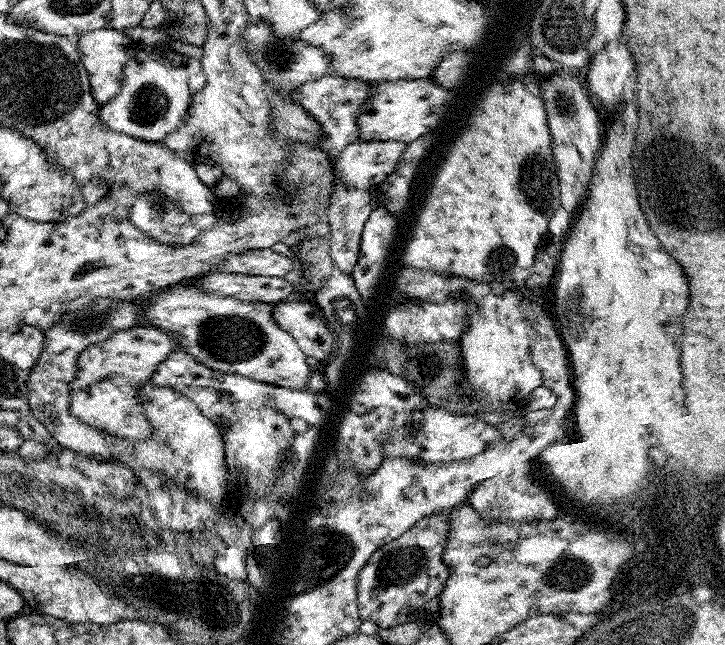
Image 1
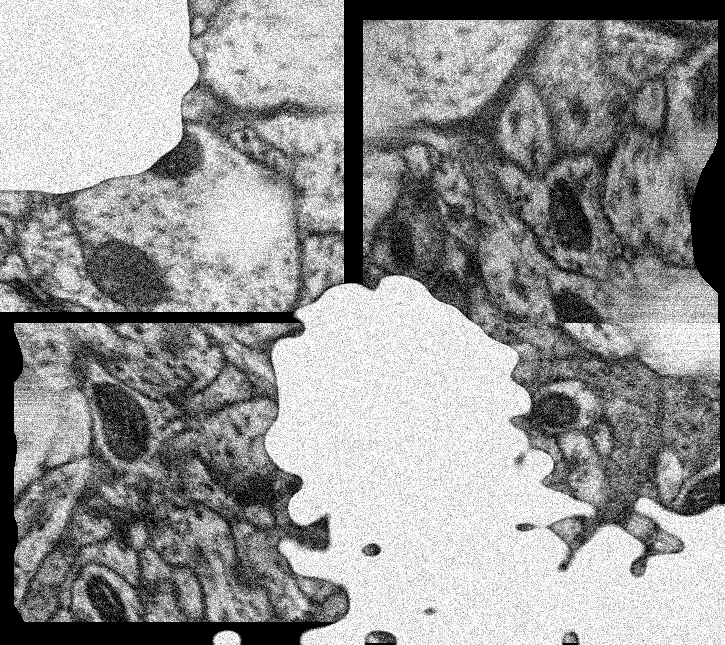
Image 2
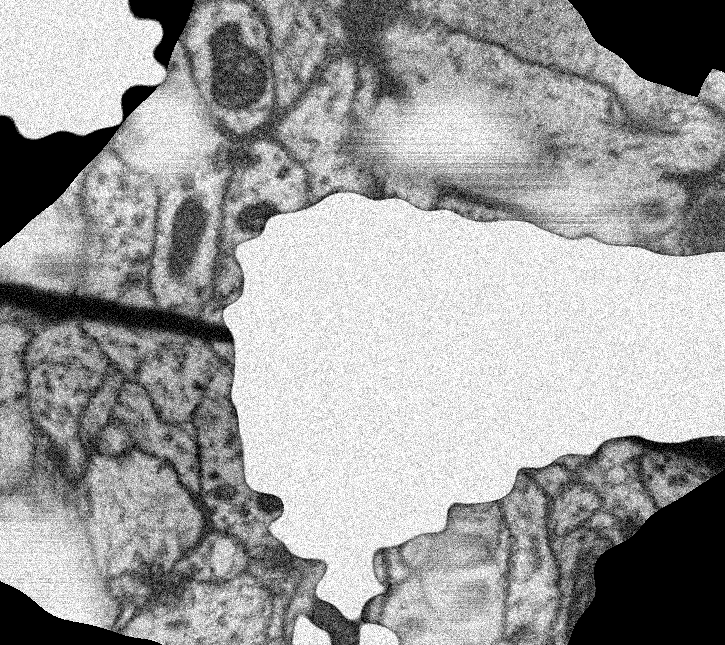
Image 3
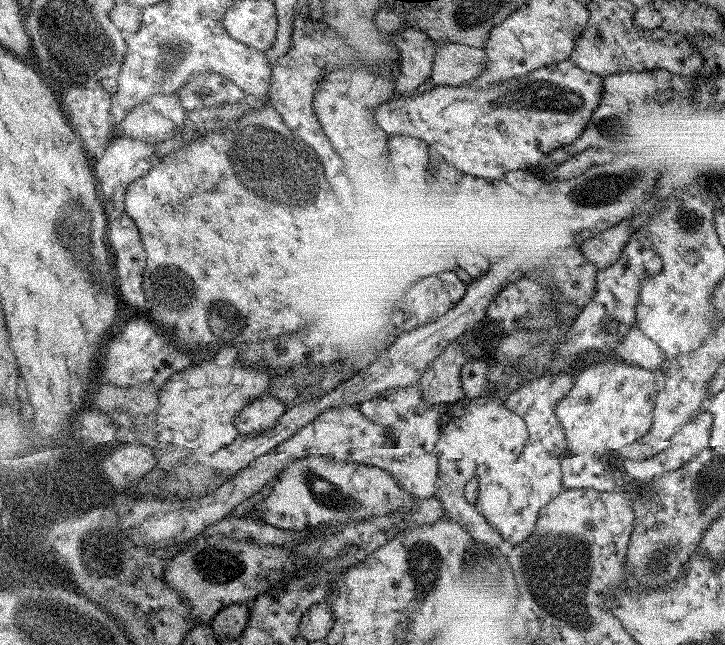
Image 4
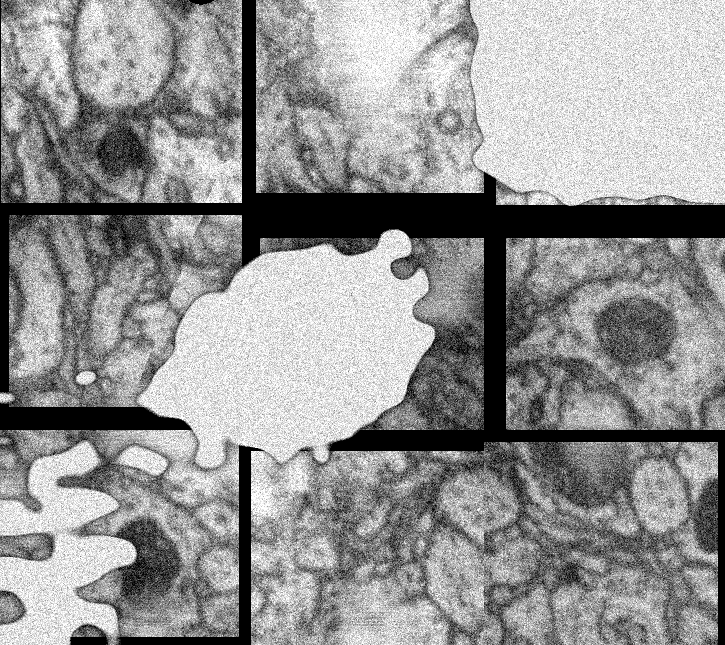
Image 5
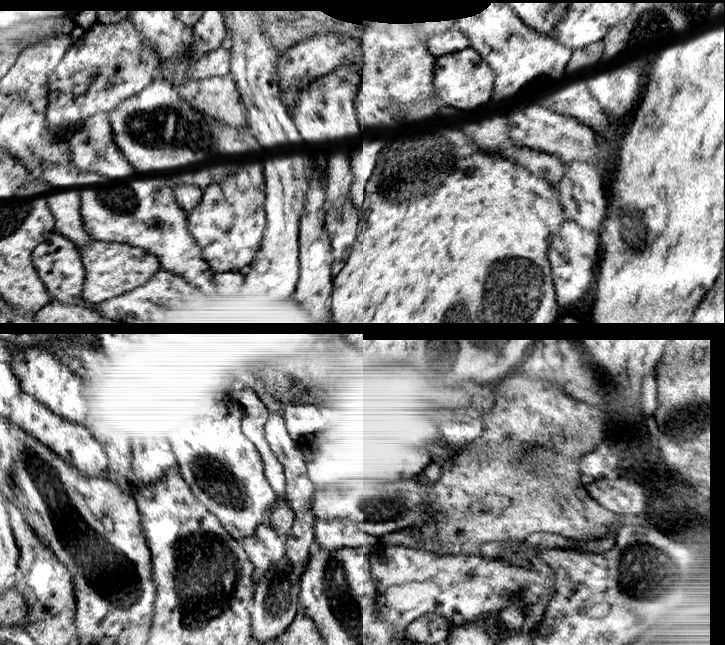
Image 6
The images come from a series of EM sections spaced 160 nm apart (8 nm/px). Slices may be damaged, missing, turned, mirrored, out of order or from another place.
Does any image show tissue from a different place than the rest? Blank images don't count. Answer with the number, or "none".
5

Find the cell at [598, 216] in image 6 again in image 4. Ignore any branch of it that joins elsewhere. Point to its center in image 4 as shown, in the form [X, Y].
[127, 159]

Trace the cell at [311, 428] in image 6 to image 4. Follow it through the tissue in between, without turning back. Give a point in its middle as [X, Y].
[416, 431]

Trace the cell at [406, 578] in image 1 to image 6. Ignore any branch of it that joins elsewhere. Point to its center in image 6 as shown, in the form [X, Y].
[432, 629]

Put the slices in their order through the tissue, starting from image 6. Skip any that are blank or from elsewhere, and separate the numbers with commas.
6, 4, 3, 1, 2

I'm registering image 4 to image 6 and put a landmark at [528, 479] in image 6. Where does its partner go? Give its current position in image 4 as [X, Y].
[198, 464]

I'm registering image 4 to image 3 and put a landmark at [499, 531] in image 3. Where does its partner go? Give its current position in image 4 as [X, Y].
[493, 106]

